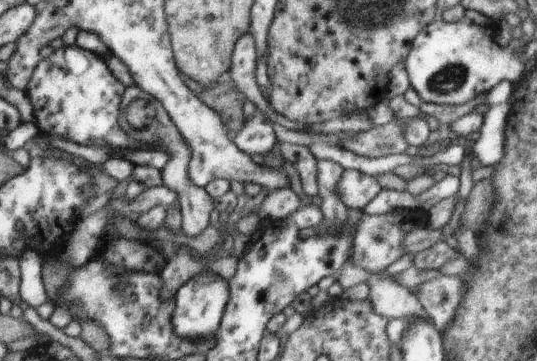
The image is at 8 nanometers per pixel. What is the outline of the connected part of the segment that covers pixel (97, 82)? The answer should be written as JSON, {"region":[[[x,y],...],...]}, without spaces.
{"region":[[[76,44],[55,49],[50,57],[41,58],[26,93],[33,105],[33,122],[42,134],[59,135],[80,145],[155,149],[139,144],[118,125],[124,85],[112,77],[99,55]]]}

